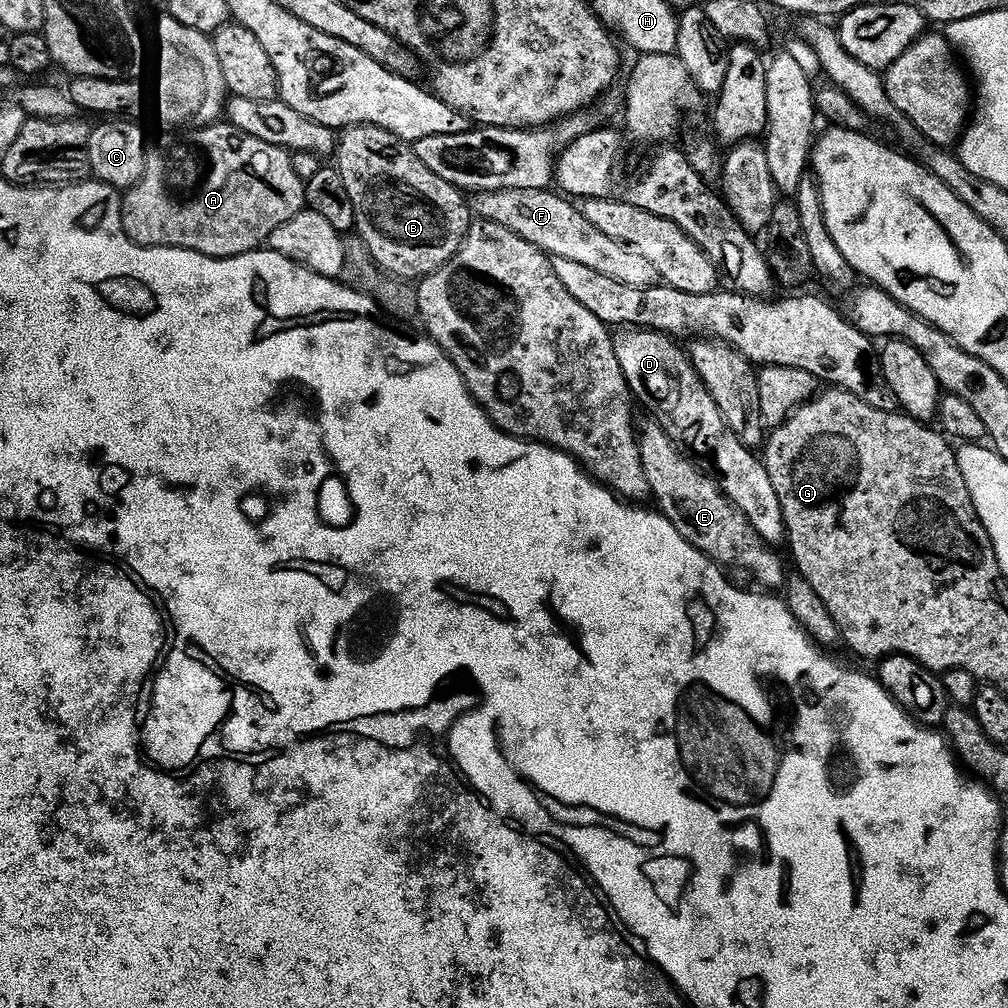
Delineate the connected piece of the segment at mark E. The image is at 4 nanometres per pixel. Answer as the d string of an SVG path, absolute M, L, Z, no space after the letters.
M641 423L638 428L638 454L642 458L642 470L651 499L656 499L655 507L664 513L686 542L717 564L737 564L748 572L757 572L768 584L783 585L786 571L772 553L775 551L766 547L748 519L725 498L715 479L695 459L684 457L676 449L672 441L675 439L659 423L656 424Z

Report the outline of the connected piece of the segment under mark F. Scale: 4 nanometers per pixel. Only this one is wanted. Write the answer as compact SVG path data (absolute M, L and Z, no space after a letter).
M499 188L493 192L478 192L471 197L470 212L480 220L493 220L506 230L514 230L526 242L540 248L549 257L571 258L590 270L598 270L626 286L651 288L658 277L654 265L628 245L602 234L598 226L586 222L579 207L559 191L542 188Z

